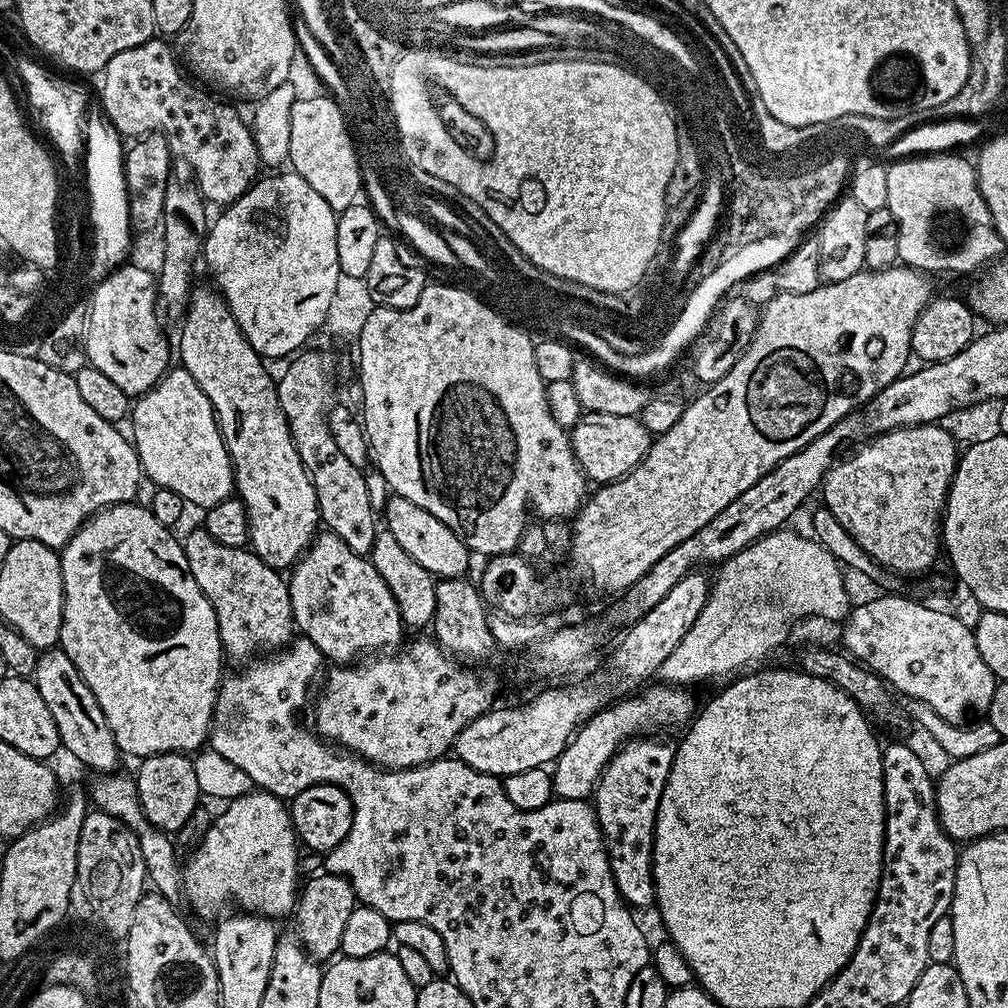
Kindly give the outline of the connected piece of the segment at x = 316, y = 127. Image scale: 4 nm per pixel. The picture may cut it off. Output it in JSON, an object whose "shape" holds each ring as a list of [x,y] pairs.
{"shape":[[[331,95],[304,96],[290,110],[290,154],[287,163],[337,213],[357,203],[362,196],[359,162],[352,133],[348,131],[340,105]]]}

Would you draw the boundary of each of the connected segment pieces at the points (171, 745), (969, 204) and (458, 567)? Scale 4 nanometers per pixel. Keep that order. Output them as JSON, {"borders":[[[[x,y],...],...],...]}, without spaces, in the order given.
{"borders":[[[[138,503],[115,504],[94,513],[82,527],[70,538],[70,542],[60,552],[62,566],[62,582],[64,583],[64,609],[62,610],[62,630],[58,647],[78,666],[78,674],[82,674],[86,686],[94,698],[98,698],[98,706],[102,706],[102,714],[106,714],[106,723],[114,734],[114,742],[120,747],[125,757],[143,758],[162,754],[163,752],[195,753],[205,747],[212,730],[212,711],[216,705],[216,694],[220,690],[222,671],[220,672],[220,631],[218,618],[198,582],[194,582],[194,574],[190,574],[190,566],[186,562],[183,543],[172,537],[173,533],[165,528],[158,518],[154,518],[151,508],[144,508]]],[[[925,154],[919,158],[905,158],[887,165],[888,177],[886,178],[886,194],[888,195],[887,208],[892,211],[894,221],[894,235],[898,242],[899,263],[909,268],[916,269],[917,272],[933,274],[932,272],[973,272],[979,273],[985,266],[992,264],[1005,251],[1006,241],[1000,237],[994,222],[990,218],[990,212],[986,202],[980,193],[980,187],[976,181],[976,169],[973,161],[963,160],[960,154]]],[[[392,494],[389,495],[386,506],[382,513],[382,520],[386,523],[386,531],[394,534],[394,538],[418,566],[422,566],[427,572],[432,573],[437,578],[460,578],[465,575],[468,568],[470,553],[467,546],[460,541],[458,534],[446,526],[446,522],[438,522],[430,510],[422,510],[414,506],[406,498]]]]}

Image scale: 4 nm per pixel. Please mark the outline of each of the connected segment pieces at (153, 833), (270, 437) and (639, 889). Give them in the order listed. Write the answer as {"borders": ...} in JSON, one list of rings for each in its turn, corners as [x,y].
{"borders":[[[[119,771],[100,774],[95,777],[92,784],[90,800],[99,811],[110,814],[118,818],[136,835],[138,842],[142,846],[142,858],[146,862],[148,880],[155,891],[160,892],[170,903],[179,905],[184,894],[184,878],[181,865],[176,862],[177,845],[169,833],[155,828],[146,818],[146,814],[140,805],[140,795],[136,789],[135,779],[131,775],[120,776]]],[[[193,287],[191,294],[188,296],[188,311],[184,313],[182,323],[179,327],[180,326],[179,363],[188,371],[190,375],[192,375],[194,382],[198,382],[198,386],[206,394],[206,398],[212,403],[212,408],[216,412],[216,425],[220,427],[220,433],[224,439],[224,445],[226,446],[226,450],[232,459],[232,473],[236,479],[234,492],[240,501],[246,506],[246,514],[248,515],[248,538],[250,541],[251,551],[255,552],[258,558],[262,558],[262,562],[266,562],[274,569],[291,569],[293,565],[295,565],[296,561],[308,551],[308,546],[317,535],[322,521],[320,519],[320,511],[318,510],[318,498],[314,494],[312,480],[308,477],[306,466],[302,466],[302,458],[298,458],[298,450],[294,446],[294,438],[290,434],[290,426],[286,422],[286,414],[282,414],[282,406],[278,402],[276,380],[274,379],[274,376],[271,376],[271,374],[268,373],[268,368],[264,365],[267,363],[265,363],[262,357],[257,354],[254,350],[254,346],[250,346],[250,342],[246,338],[246,334],[242,334],[242,330],[238,326],[238,322],[230,310],[230,306],[226,303],[226,301],[224,301],[223,296],[220,295],[219,291],[217,291],[215,287]]],[[[629,738],[617,752],[600,775],[594,793],[594,807],[600,829],[604,835],[604,843],[608,849],[608,860],[612,863],[612,873],[616,879],[616,888],[624,903],[633,909],[651,909],[656,902],[656,887],[652,873],[652,847],[654,846],[654,826],[658,814],[658,802],[662,798],[662,790],[666,786],[666,778],[670,778],[673,745],[656,738]]]]}

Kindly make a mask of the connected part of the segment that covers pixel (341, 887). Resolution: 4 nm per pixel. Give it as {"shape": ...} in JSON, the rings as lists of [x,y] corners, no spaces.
{"shape":[[[321,871],[319,875],[305,888],[303,885],[299,889],[298,903],[294,909],[294,917],[296,916],[294,935],[313,960],[324,962],[339,953],[342,929],[345,928],[350,914],[358,907],[358,901],[354,894],[354,886],[350,886],[347,878],[326,871]]]}

